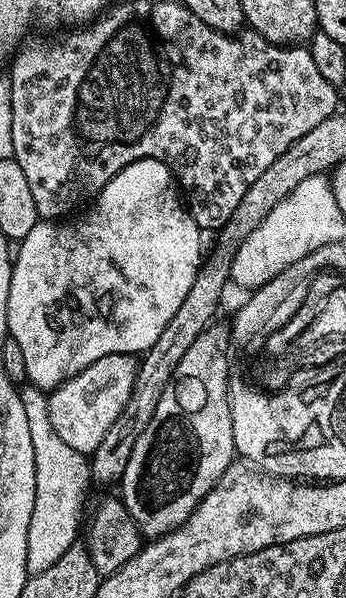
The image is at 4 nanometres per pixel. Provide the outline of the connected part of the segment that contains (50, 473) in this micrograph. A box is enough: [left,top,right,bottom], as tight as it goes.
[19,385,90,576]

